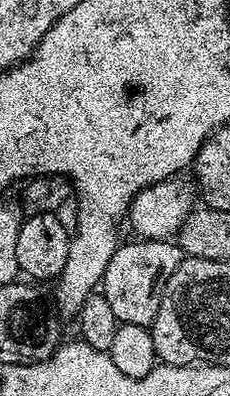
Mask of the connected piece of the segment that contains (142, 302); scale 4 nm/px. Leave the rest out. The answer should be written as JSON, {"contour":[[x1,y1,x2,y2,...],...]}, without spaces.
{"contour":[[147,238,133,241,123,241,112,260,108,260,108,268,100,283,100,293,108,300,118,323,127,322,149,328,154,323,162,299,160,292,165,288,172,272,176,272,182,263,184,255,174,240]]}

